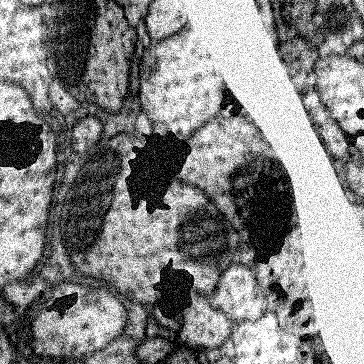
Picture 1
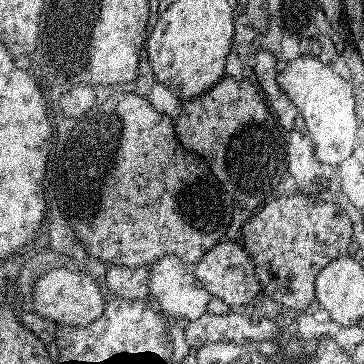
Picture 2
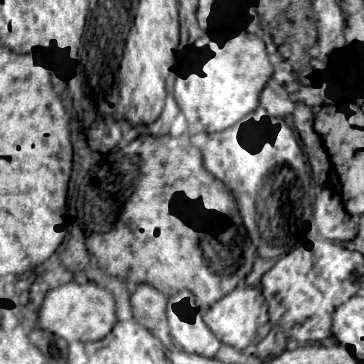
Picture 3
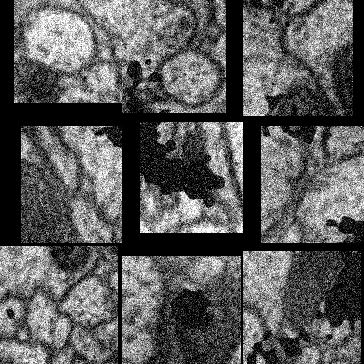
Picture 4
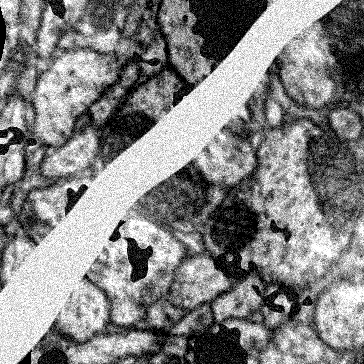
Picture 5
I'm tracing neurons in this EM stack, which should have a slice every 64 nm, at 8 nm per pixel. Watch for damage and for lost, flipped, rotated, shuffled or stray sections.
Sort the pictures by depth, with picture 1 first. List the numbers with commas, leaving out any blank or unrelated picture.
1, 4, 5, 3, 2

